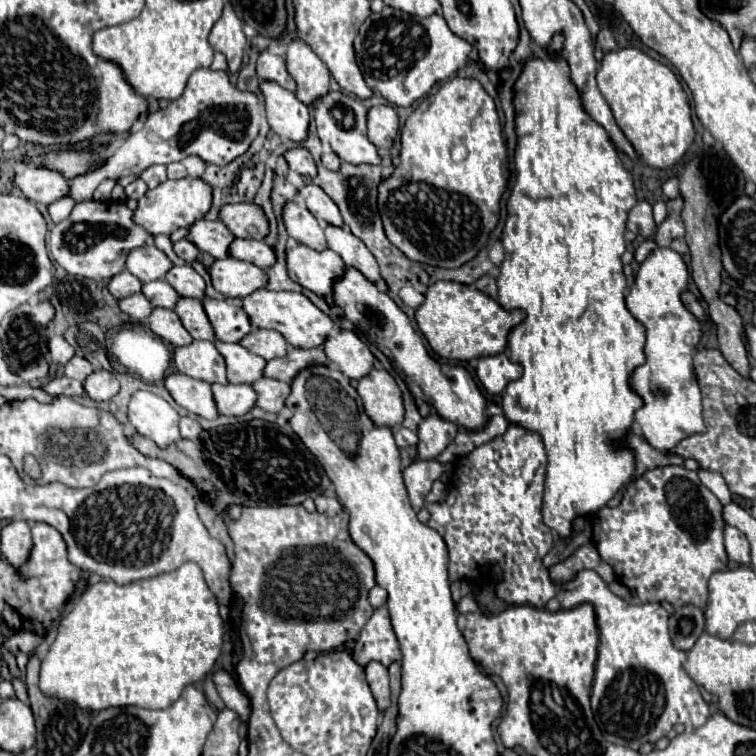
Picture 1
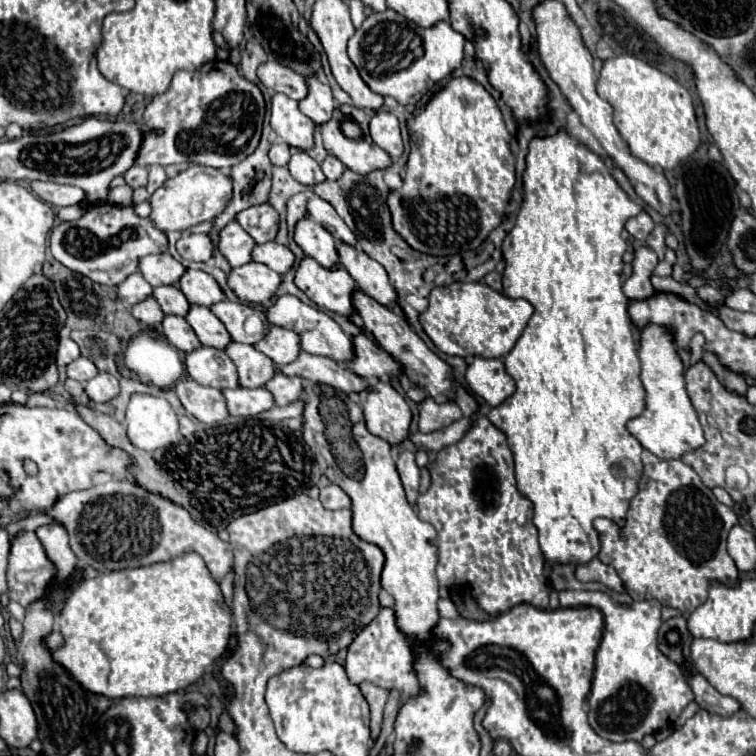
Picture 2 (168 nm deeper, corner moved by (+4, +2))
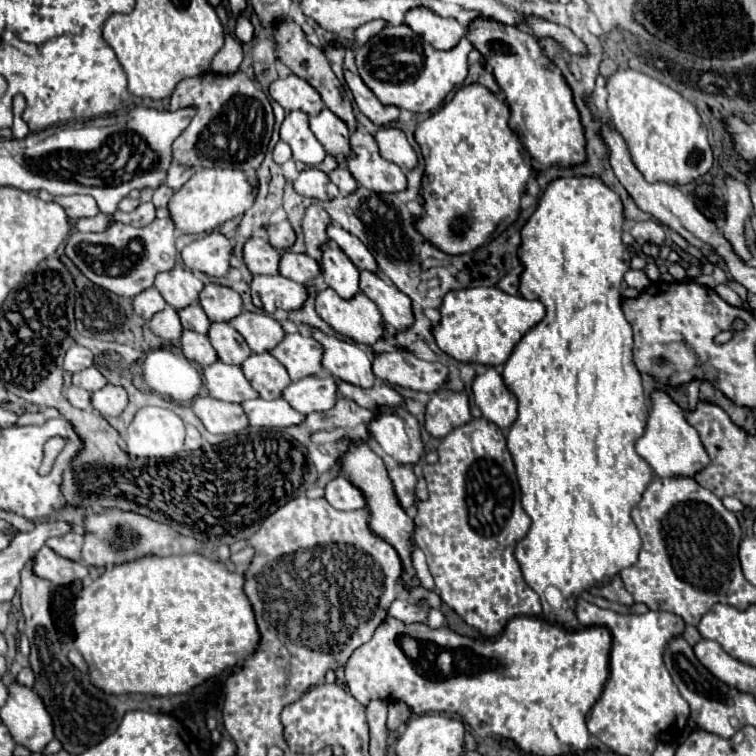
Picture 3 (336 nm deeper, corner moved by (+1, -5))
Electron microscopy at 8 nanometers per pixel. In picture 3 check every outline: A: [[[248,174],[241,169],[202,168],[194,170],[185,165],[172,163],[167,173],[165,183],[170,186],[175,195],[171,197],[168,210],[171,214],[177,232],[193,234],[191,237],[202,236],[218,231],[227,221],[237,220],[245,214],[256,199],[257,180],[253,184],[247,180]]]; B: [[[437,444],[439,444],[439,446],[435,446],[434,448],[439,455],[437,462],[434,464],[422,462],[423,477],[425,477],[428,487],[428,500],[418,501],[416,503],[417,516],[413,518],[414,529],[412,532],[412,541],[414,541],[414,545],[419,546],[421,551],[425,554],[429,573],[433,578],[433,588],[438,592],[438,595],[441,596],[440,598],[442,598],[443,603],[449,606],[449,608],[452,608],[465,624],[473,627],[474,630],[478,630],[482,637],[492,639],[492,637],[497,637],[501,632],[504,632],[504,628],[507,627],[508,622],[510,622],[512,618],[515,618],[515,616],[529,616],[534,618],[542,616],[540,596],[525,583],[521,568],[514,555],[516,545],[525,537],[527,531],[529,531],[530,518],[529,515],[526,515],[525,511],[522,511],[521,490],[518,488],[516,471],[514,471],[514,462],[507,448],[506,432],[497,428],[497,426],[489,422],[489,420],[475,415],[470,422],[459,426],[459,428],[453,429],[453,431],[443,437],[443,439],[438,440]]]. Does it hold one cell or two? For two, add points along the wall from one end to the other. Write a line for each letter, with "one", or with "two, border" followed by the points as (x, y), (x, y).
A: two, border (195, 170), (187, 181), (175, 191)
B: one

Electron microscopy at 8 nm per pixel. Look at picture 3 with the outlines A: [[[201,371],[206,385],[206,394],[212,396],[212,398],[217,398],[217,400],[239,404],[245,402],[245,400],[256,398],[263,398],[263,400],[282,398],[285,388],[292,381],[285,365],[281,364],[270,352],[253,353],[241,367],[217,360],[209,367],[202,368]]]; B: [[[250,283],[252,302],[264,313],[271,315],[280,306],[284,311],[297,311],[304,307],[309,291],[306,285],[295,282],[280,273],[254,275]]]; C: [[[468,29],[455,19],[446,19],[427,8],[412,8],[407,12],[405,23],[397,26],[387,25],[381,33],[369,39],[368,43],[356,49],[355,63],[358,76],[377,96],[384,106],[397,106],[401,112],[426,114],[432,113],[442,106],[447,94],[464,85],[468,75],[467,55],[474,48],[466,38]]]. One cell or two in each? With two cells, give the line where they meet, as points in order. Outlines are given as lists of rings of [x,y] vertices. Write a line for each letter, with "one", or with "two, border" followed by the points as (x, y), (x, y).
A: two, border (241, 367), (246, 379), (260, 397)
B: one
C: two, border (405, 22), (412, 31), (437, 49), (451, 49), (465, 37)

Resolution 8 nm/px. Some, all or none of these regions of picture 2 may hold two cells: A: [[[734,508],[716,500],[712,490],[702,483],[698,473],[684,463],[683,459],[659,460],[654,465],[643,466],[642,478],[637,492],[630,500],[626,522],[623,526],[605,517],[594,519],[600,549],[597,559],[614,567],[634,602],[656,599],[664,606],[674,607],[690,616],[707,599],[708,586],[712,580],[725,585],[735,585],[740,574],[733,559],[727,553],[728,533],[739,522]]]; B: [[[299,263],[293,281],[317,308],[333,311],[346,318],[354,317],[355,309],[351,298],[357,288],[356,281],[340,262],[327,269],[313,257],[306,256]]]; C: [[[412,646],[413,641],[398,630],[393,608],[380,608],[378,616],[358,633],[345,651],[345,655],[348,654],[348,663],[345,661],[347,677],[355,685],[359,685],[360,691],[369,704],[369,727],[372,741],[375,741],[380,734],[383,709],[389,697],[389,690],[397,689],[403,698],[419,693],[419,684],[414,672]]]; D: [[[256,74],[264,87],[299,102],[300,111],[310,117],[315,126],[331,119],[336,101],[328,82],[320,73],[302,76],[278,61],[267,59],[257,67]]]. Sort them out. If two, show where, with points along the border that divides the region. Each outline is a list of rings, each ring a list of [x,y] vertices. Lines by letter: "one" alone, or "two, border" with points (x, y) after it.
A: one
B: one
C: two, border (358, 684), (367, 680), (388, 690)
D: two, border (304, 76), (303, 81), (306, 86), (306, 94), (299, 102)

